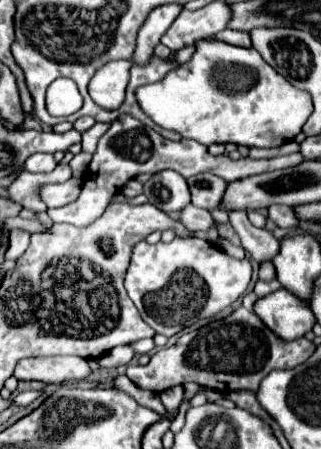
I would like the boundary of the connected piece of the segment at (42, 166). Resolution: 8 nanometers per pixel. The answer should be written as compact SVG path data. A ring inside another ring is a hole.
M35 153L35 155L31 155L31 157L25 161L25 169L27 169L27 171L33 171L33 173L53 171L55 165L57 165L57 163L55 163L53 155L49 153Z

